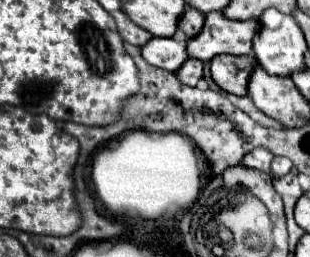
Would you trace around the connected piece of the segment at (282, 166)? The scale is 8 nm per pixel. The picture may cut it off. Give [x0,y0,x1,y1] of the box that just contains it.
[271,157,293,177]

